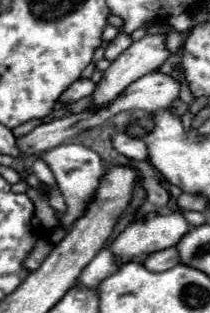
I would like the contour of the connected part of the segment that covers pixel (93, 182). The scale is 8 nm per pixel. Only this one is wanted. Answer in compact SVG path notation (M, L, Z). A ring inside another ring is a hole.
M63 143L59 147L49 149L47 153L41 153L41 157L49 163L49 167L57 179L57 185L65 197L65 203L67 203L65 215L85 215L89 203L93 203L93 199L95 199L95 191L99 189L101 177L105 175L105 165L103 165L101 157L95 151L91 151L89 147L79 145L79 143Z

